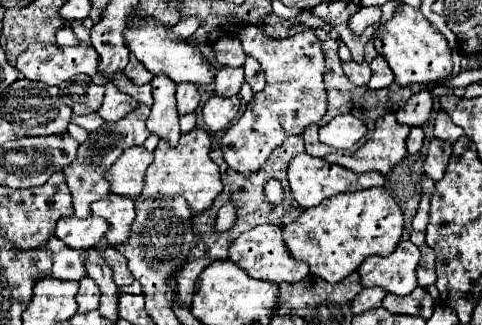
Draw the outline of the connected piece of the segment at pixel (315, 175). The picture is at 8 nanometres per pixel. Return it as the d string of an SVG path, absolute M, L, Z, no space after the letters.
M306 152L294 156L288 164L288 182L290 182L290 192L292 198L302 206L302 208L310 208L310 206L318 206L322 200L334 196L334 194L342 194L342 192L356 192L356 190L366 190L366 188L374 188L374 186L382 186L384 178L378 172L366 172L366 174L354 174L348 172L342 166L334 166L324 162L322 158L314 158Z

